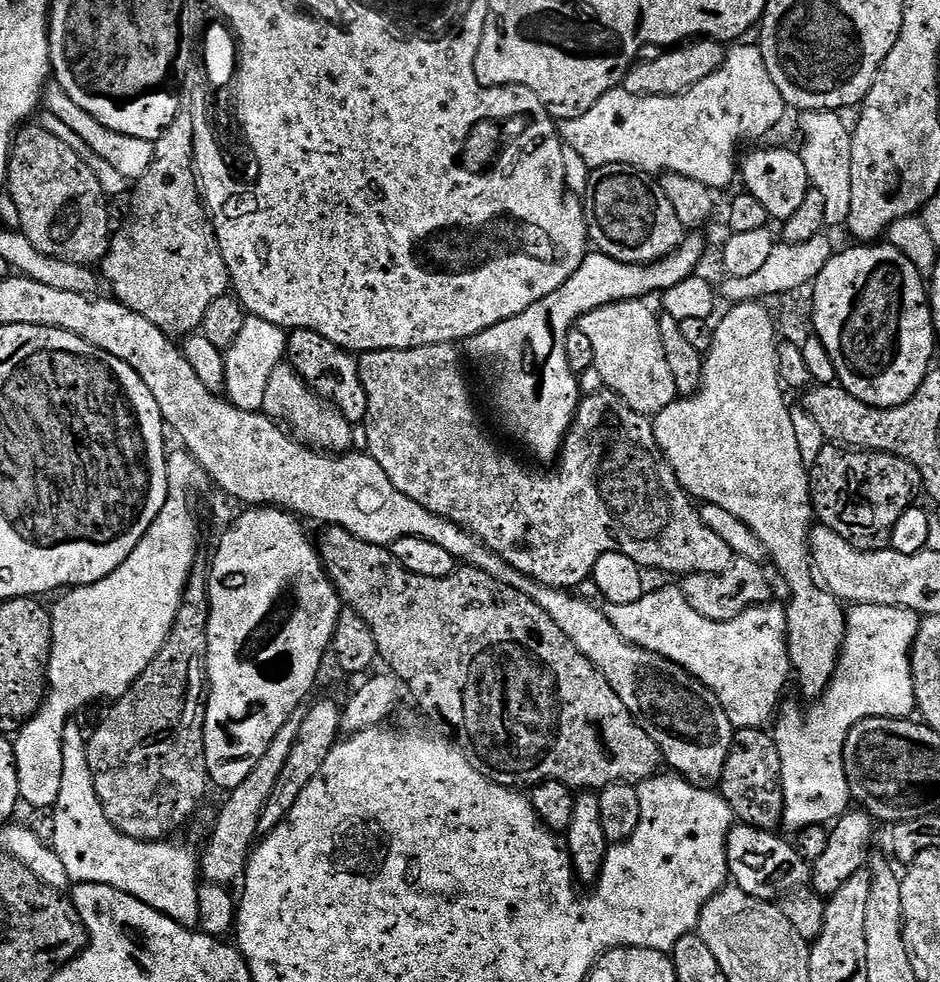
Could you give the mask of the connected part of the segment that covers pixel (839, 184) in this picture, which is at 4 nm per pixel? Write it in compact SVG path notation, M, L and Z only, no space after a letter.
M808 111L799 115L800 130L805 139L799 154L806 172L809 185L818 190L825 199L825 227L842 228L847 225L851 203L851 159L853 140L849 125L845 125L837 112Z

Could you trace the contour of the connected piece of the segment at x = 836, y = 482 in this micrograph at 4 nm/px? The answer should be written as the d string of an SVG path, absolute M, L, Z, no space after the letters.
M826 446L810 466L808 485L815 519L823 527L834 530L838 538L846 538L850 546L863 552L874 552L889 547L894 522L902 518L907 508L913 507L912 492L921 491L922 481L918 469L910 462L906 462L906 458L898 458L885 452L853 450L847 446Z

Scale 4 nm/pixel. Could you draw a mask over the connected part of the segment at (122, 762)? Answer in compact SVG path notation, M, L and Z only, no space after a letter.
M197 566L192 570L192 576L188 580L188 585L184 591L184 597L180 603L180 609L176 615L176 621L168 640L162 646L162 650L142 670L142 674L137 678L126 695L119 697L111 705L108 717L97 726L88 736L88 757L90 758L90 770L94 774L94 786L98 790L98 798L106 810L106 818L122 834L126 834L135 840L146 840L149 842L164 842L169 839L171 832L176 832L196 811L200 808L200 803L204 800L204 795L210 789L208 771L206 770L206 746L204 745L204 719L206 718L206 693L208 690L208 623L210 622L210 606L208 601L208 574L209 569Z

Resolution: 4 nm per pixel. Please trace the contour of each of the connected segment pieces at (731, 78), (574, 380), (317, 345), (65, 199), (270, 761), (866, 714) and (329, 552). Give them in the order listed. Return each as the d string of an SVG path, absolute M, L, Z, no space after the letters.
M748 42L733 43L718 71L676 96L635 96L623 86L602 94L602 98L582 114L582 118L570 118L559 125L561 141L573 149L590 169L625 164L649 174L682 174L713 190L730 187L732 179L738 176L736 147L743 140L756 140L771 128L778 127L786 113L782 94L778 94L778 86L774 86L774 78L770 78L766 70L759 47L755 43L744 43Z
M696 234L685 235L680 247L671 252L662 260L651 262L625 262L615 260L609 256L603 256L601 252L592 250L585 255L584 260L554 290L554 294L546 294L534 306L522 310L522 314L514 314L514 318L506 318L506 322L498 322L498 326L490 326L479 332L467 341L466 352L476 360L488 364L488 372L492 375L492 400L496 403L496 412L504 423L504 428L512 436L517 436L534 455L540 460L555 461L561 455L564 447L564 439L568 437L568 431L572 420L576 416L576 408L579 406L582 393L577 373L572 371L572 362L568 358L568 332L577 327L578 321L590 310L600 308L603 304L613 304L623 300L644 300L651 292L662 294L670 290L670 286L678 286L686 278L697 275L700 259L704 256L704 240Z
M297 328L288 336L286 360L301 378L311 383L322 399L330 401L352 425L363 424L368 409L368 395L366 386L362 386L360 366L353 353L339 348L330 342L330 338L322 338L322 334L314 330Z
M32 122L21 127L16 133L12 159L8 165L8 196L16 207L16 216L20 219L19 231L23 232L42 254L50 258L58 258L62 262L74 262L75 264L87 264L96 266L103 261L110 247L110 231L108 232L108 204L109 197L104 195L102 182L90 170L90 166L75 152L54 138L39 123Z
M303 715L291 716L286 726L282 726L282 730L274 734L274 742L266 746L266 754L258 758L258 766L254 766L254 770L246 774L246 779L225 795L228 797L216 816L216 825L212 828L208 845L205 846L204 853L201 851L198 856L198 872L207 883L232 886L235 880L237 883L243 877L248 859L252 857L261 835L258 822L262 818L262 810L266 810L266 801L270 799L270 793L274 791L274 785L282 774L282 766L286 766L290 750L294 750L294 742L298 742L298 732L302 730L303 721Z
M853 604L847 609L846 615L848 625L844 644L840 648L840 660L836 663L828 689L813 703L816 705L808 713L804 713L796 704L786 705L780 712L780 725L774 728L778 758L782 762L780 773L784 791L785 829L799 830L811 824L827 825L849 811L850 793L844 769L844 747L855 724L879 716L903 720L917 711L912 677L912 647L920 629L921 613L898 606Z
M328 526L323 531L320 540L318 536L320 559L323 560L324 568L328 571L328 577L336 587L336 593L339 594L341 601L358 614L362 614L362 618L366 618L366 626L370 626L374 634L377 657L388 663L387 671L397 676L406 689L407 695L409 692L420 703L420 708L426 715L440 715L452 727L451 735L455 743L476 772L482 773L486 778L502 786L517 790L530 790L544 780L557 780L573 790L599 790L611 784L648 780L661 771L664 756L658 750L654 738L650 738L650 734L642 730L642 726L633 718L630 710L622 706L622 698L614 694L610 682L606 682L604 675L588 661L586 654L582 654L582 650L578 650L578 646L574 646L574 642L570 642L562 626L558 626L558 622L554 622L554 618L550 618L550 614L546 614L546 610L542 610L538 602L514 590L514 586L498 582L498 578L477 568L460 566L449 576L426 578L422 574L414 574L406 570L406 566L402 566L402 562L394 558L391 547L366 542L350 534L345 528Z

